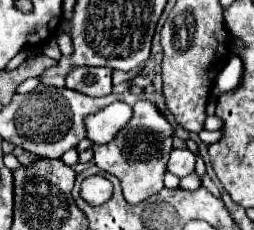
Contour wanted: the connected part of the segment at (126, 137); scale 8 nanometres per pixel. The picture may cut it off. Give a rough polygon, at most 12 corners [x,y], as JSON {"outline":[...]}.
{"outline":[[152,100],[108,144],[96,166],[120,178],[134,206],[164,188],[174,128]]}

